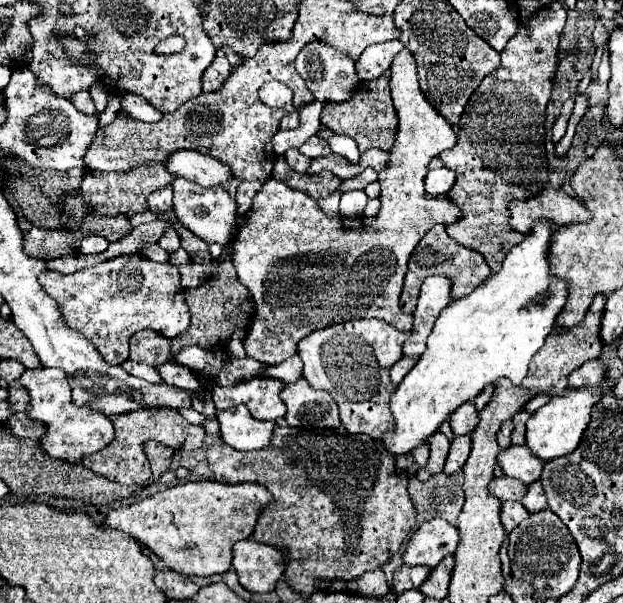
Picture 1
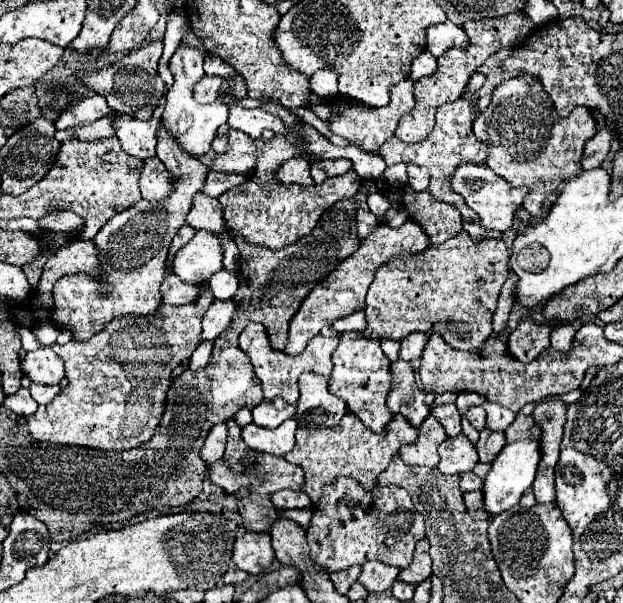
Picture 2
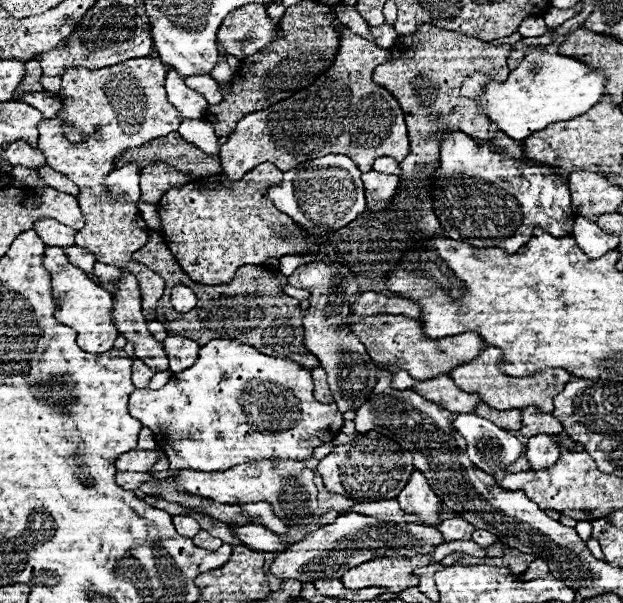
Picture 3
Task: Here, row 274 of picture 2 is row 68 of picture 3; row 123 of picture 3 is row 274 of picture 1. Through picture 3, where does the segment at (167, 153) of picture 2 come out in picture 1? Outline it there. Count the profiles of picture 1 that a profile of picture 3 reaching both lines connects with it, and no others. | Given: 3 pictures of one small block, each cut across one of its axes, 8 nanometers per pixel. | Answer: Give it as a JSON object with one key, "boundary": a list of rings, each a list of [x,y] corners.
{"boundary":[[[124,254],[74,274],[46,270],[38,280],[48,296],[58,302],[66,326],[82,332],[112,366],[128,358],[128,340],[134,332],[150,328],[174,338],[190,326],[182,276],[170,262],[154,262],[142,254]]]}

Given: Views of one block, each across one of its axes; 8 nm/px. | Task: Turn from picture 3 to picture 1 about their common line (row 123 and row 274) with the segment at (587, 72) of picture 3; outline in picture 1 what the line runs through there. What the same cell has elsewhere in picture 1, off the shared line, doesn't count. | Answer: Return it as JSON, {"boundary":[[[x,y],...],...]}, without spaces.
{"boundary":[[[550,220],[534,222],[532,232],[506,254],[500,272],[488,276],[488,280],[482,282],[478,288],[474,288],[468,296],[450,302],[440,312],[434,330],[428,336],[424,354],[420,356],[416,366],[404,376],[404,380],[390,398],[390,410],[396,420],[396,430],[388,432],[382,438],[382,444],[390,454],[398,456],[426,442],[460,404],[472,402],[484,386],[496,382],[498,378],[506,376],[514,384],[522,384],[522,380],[526,378],[528,362],[542,348],[546,336],[556,328],[556,318],[560,316],[568,300],[566,280],[560,280],[560,276],[554,276],[550,272],[548,254],[550,254],[552,232],[554,226]]]}

